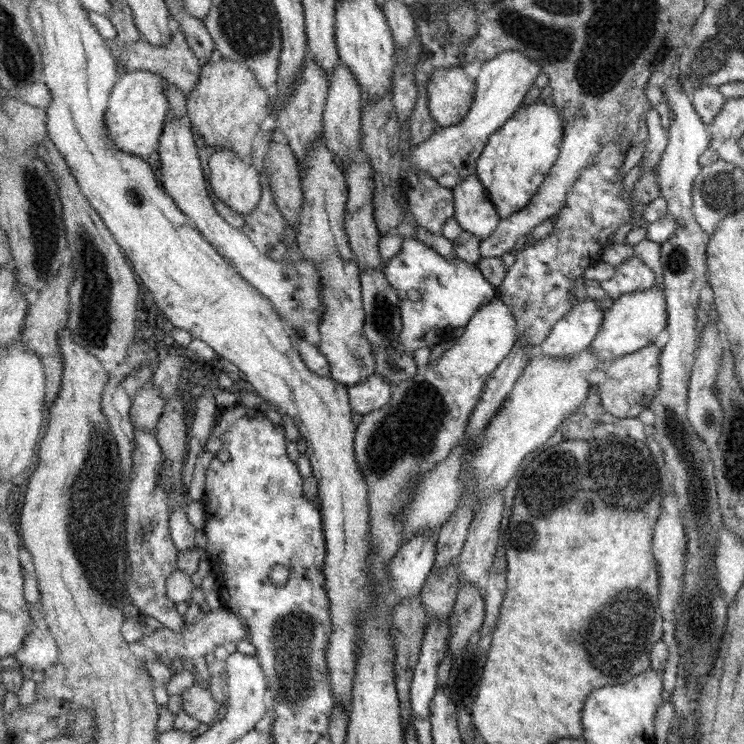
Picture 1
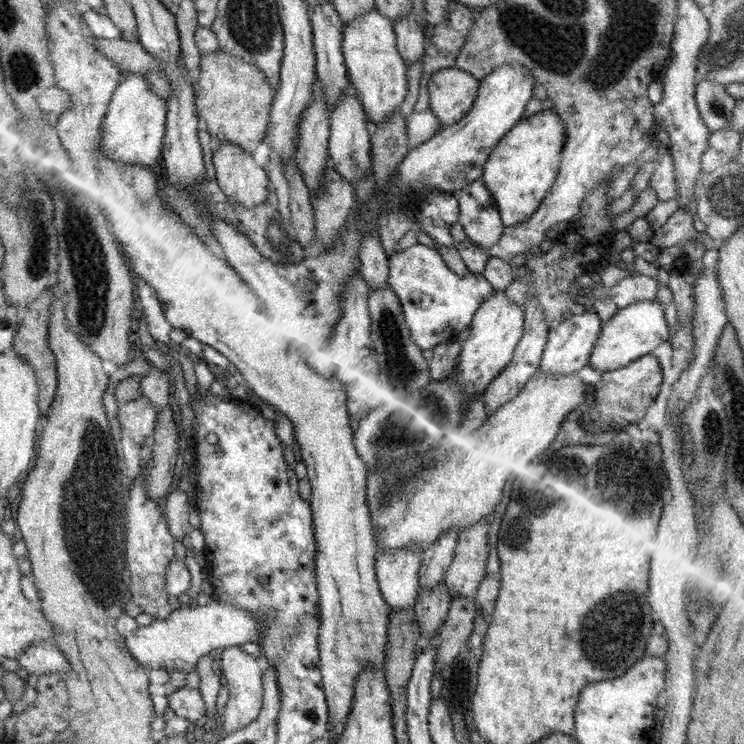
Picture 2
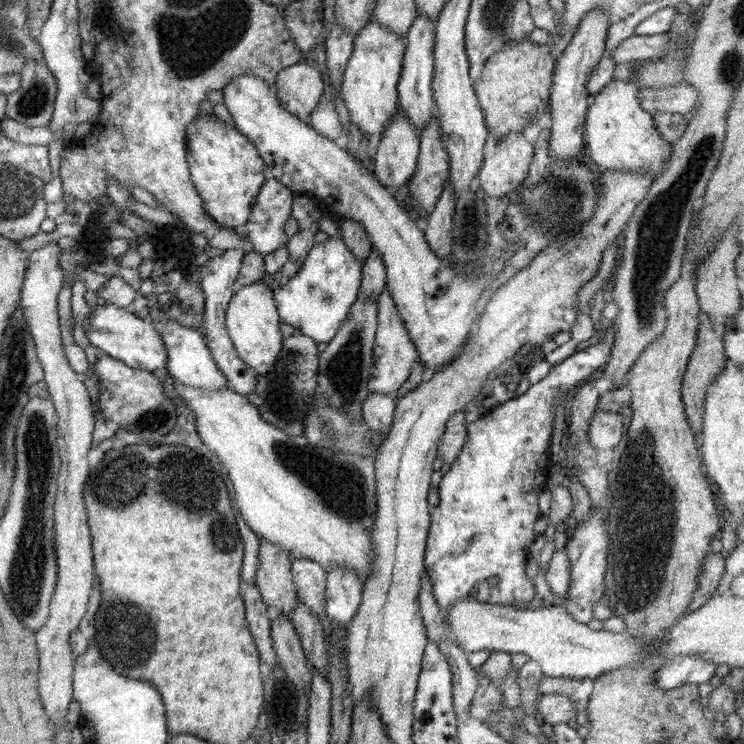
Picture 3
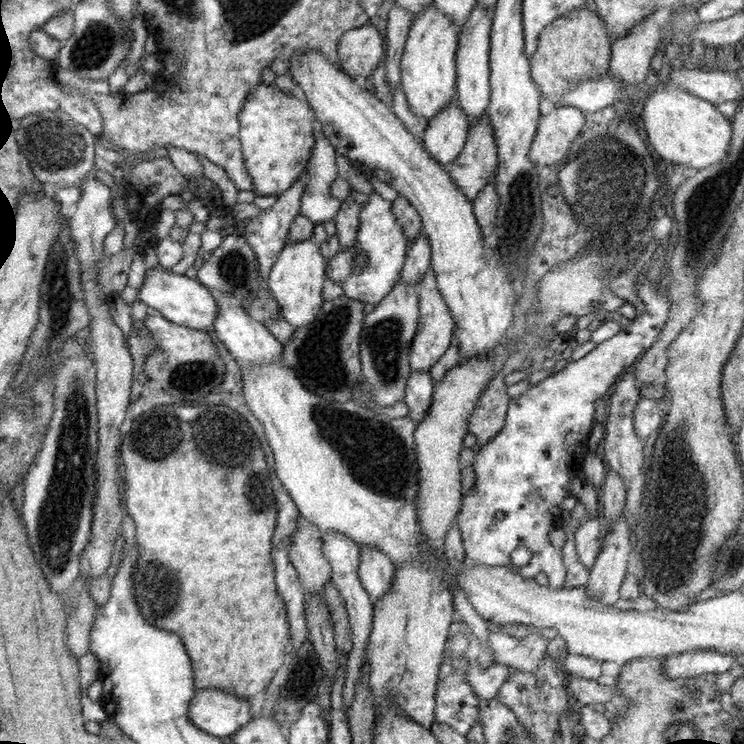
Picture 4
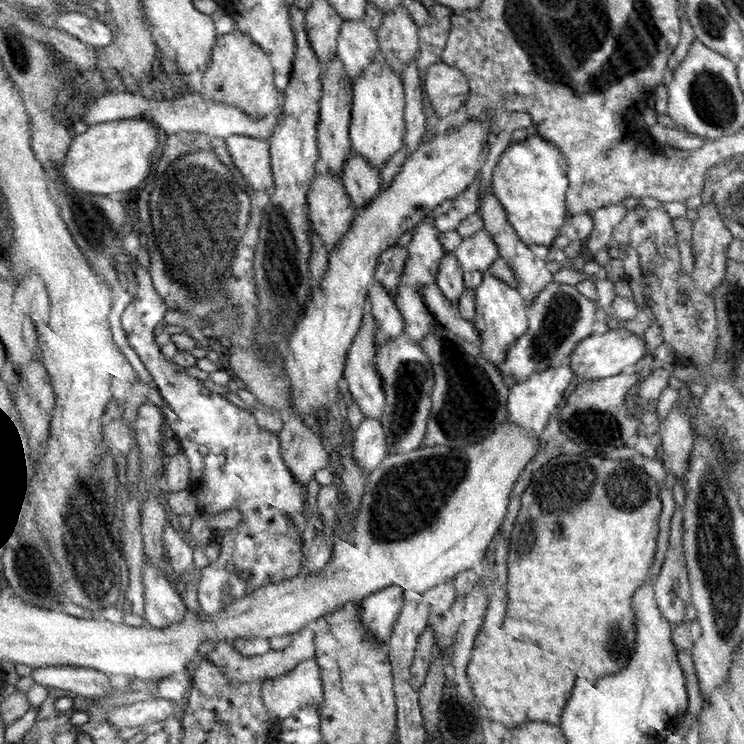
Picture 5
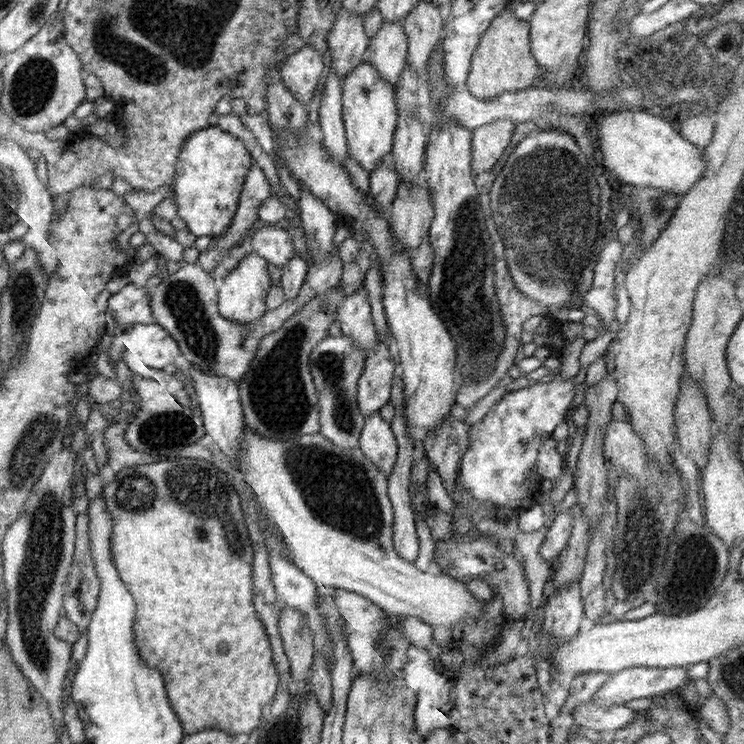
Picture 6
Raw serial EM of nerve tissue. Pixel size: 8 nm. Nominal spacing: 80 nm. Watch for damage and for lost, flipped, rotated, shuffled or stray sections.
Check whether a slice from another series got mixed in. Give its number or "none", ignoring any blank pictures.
none

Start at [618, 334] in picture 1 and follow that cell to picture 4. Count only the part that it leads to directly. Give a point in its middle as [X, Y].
[184, 301]

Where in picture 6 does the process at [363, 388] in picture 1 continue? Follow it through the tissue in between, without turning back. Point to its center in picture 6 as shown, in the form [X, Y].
[378, 442]

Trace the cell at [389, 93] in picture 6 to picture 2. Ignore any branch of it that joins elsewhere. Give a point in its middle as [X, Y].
[374, 67]

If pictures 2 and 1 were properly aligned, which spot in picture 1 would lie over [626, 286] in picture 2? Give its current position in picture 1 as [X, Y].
[621, 283]

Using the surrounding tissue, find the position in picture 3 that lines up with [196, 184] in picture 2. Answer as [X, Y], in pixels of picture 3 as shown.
[552, 181]

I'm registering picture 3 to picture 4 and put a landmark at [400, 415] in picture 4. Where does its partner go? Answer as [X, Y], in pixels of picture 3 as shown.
[363, 447]

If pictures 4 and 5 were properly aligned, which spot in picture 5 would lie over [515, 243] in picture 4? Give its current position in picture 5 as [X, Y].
[283, 274]

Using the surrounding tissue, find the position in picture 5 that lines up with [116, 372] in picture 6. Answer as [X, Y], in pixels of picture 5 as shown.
[642, 370]

